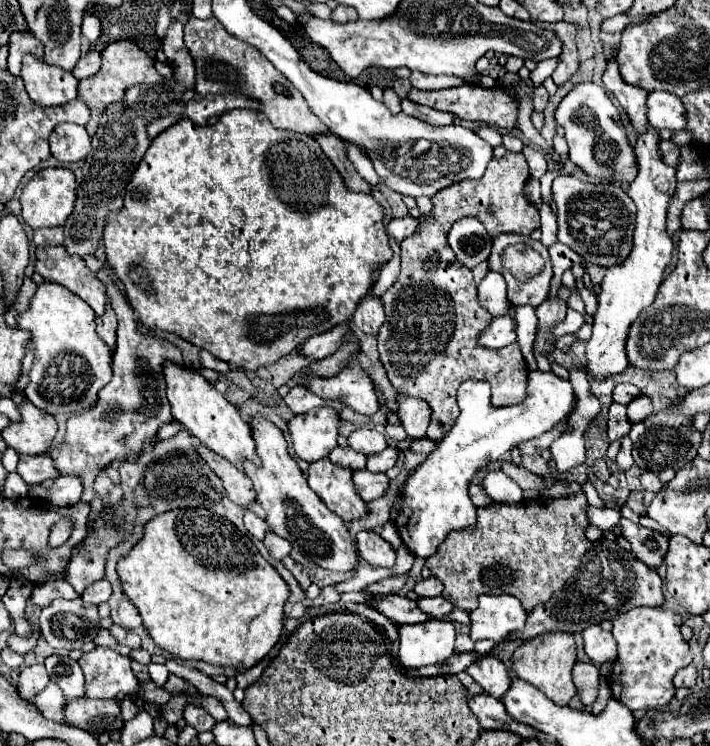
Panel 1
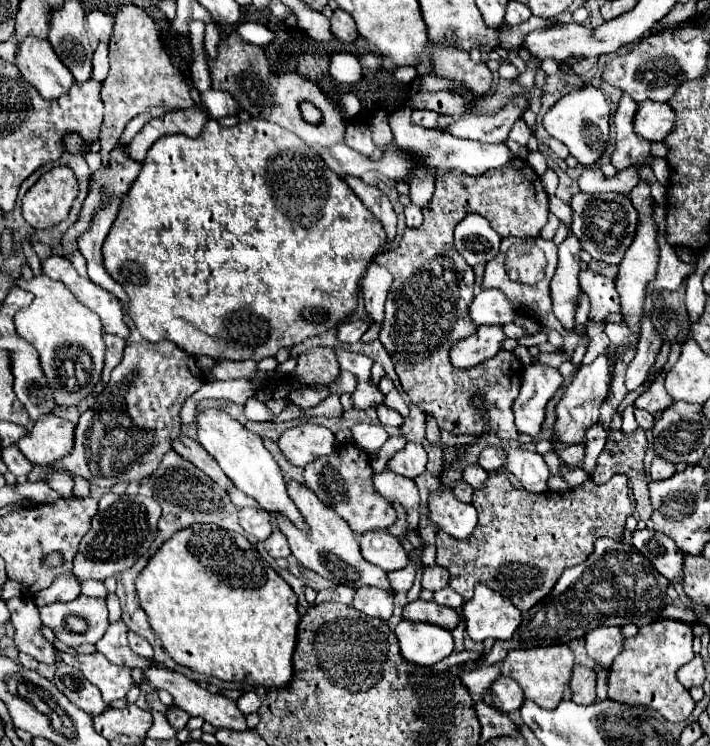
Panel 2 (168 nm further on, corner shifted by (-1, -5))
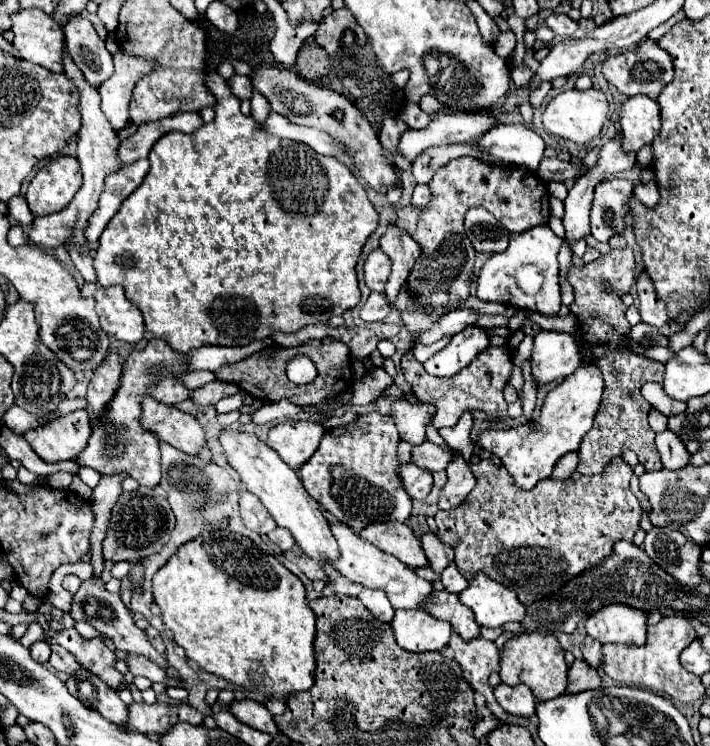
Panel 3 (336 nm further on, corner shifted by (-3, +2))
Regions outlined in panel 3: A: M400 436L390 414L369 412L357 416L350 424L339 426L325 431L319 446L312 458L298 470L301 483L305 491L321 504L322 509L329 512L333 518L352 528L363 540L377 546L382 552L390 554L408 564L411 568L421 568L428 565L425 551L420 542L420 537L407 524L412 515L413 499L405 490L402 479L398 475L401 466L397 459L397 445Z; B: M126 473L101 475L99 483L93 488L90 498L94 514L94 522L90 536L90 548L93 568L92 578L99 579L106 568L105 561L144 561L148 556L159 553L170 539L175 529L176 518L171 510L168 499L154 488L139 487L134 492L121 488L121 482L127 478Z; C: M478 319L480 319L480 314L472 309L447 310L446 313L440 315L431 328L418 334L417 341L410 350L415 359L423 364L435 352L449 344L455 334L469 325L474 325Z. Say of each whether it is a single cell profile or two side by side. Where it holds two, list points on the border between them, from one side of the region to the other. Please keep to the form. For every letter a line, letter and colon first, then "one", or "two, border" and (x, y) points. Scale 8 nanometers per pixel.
A: two, border (406, 523), (401, 521), (369, 523), (359, 534)
B: two, border (123, 490), (109, 511), (108, 526), (101, 541), (101, 556), (105, 560)
C: two, border (453, 335), (447, 333), (429, 344), (416, 343)

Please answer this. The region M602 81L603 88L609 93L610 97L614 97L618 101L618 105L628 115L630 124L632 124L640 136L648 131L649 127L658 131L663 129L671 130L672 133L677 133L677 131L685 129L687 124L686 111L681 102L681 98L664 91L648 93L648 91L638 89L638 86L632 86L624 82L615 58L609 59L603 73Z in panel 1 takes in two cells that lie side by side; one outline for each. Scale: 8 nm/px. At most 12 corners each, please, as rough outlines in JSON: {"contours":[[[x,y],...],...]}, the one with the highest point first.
{"contours":[[[615,58],[603,73],[603,88],[618,101],[630,124],[648,131],[648,91],[622,80]],[[648,93],[646,118],[651,129],[684,130],[681,98]]]}

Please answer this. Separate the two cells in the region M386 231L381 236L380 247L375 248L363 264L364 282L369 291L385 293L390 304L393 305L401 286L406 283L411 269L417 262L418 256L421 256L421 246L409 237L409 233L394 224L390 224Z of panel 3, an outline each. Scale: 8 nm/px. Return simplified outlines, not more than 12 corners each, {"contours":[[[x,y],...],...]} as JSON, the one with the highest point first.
{"contours":[[[390,224],[380,247],[392,261],[385,295],[393,305],[421,246]],[[381,247],[363,264],[369,291],[385,293],[392,261]]]}

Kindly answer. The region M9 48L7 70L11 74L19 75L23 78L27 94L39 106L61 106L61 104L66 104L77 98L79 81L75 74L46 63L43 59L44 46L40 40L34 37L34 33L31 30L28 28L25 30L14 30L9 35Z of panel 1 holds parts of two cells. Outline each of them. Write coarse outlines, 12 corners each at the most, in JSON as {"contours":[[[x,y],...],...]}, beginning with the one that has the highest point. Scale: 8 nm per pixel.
{"contours":[[[28,28],[9,35],[7,70],[19,75],[25,54],[43,59],[44,46]],[[25,54],[19,76],[39,106],[77,98],[75,74]]]}

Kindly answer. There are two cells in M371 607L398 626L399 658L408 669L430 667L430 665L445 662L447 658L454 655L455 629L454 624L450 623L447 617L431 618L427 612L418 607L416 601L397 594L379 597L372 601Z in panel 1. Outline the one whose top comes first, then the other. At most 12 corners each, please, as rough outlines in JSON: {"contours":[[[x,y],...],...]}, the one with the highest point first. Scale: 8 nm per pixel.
{"contours":[[[397,594],[379,597],[371,607],[397,626],[431,618],[416,601]],[[447,617],[401,624],[399,658],[408,669],[455,653]]]}

